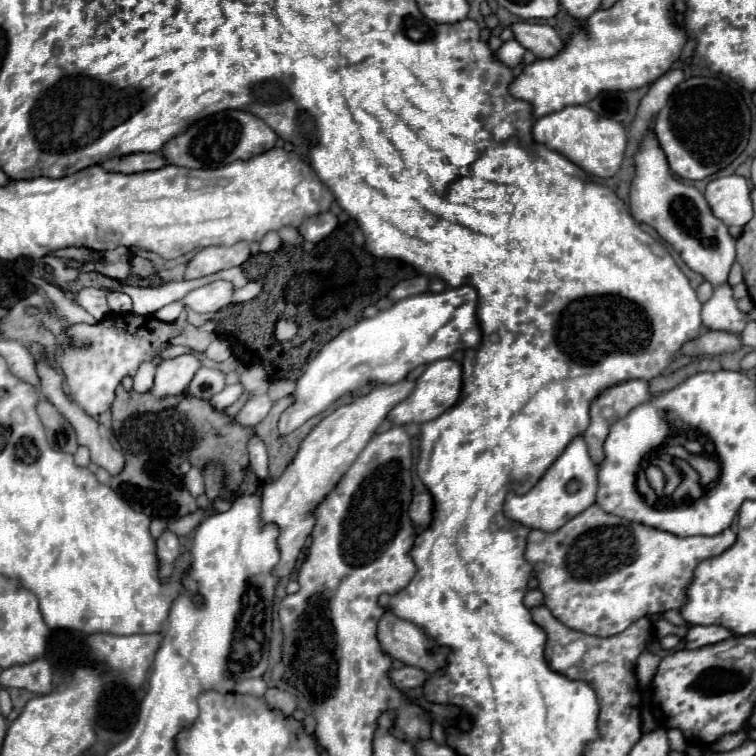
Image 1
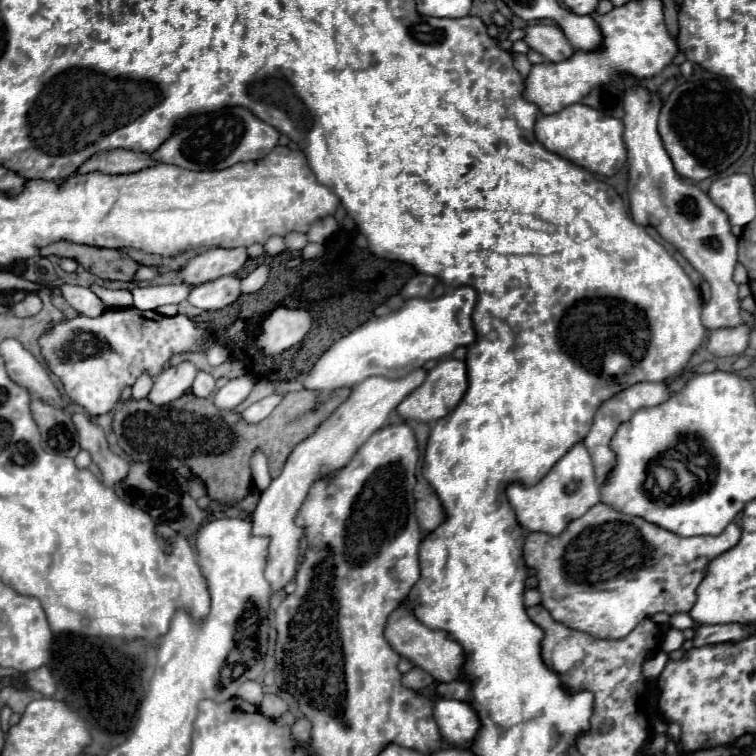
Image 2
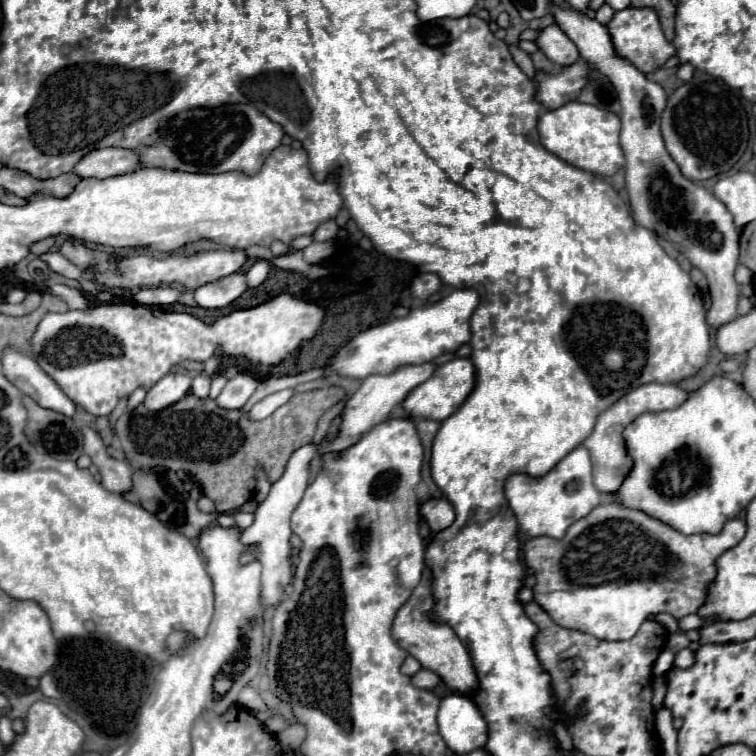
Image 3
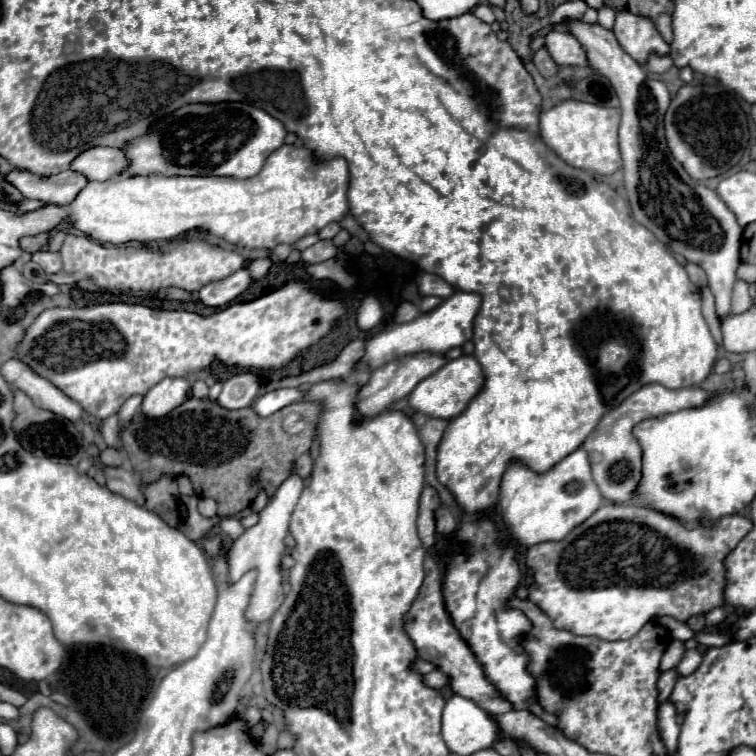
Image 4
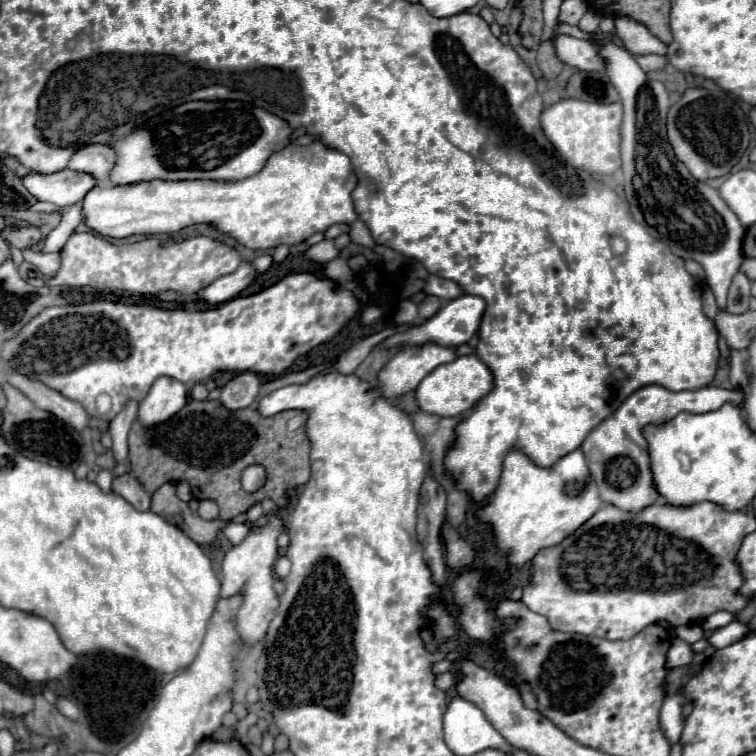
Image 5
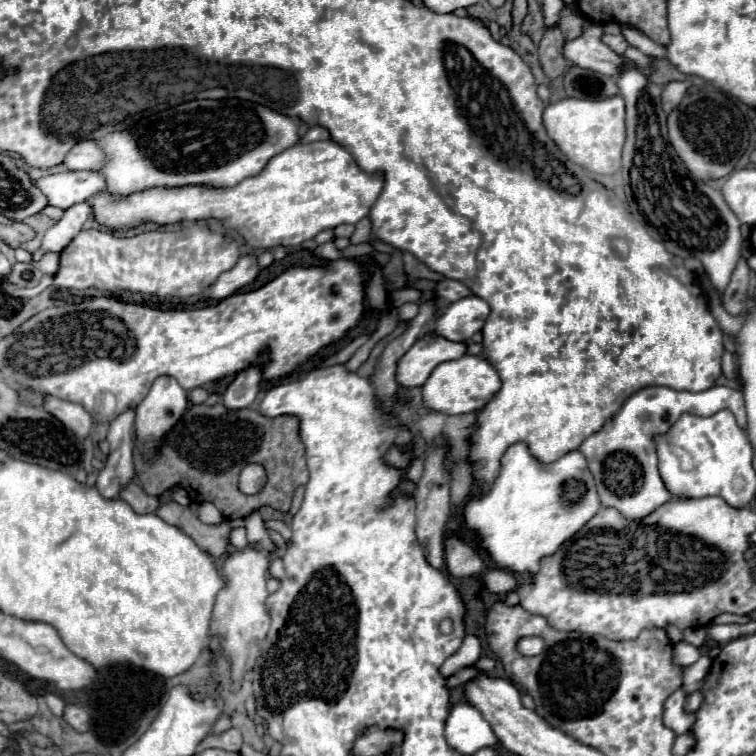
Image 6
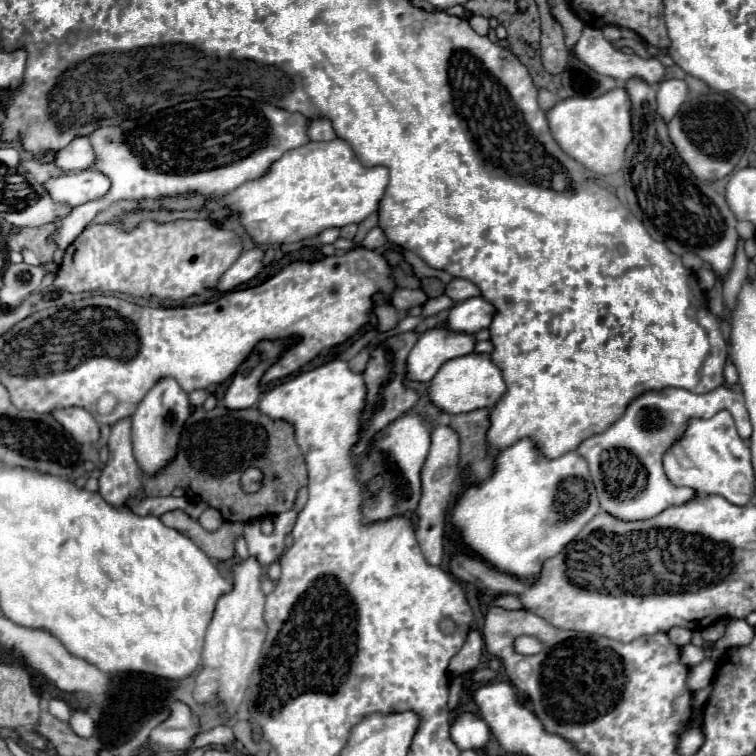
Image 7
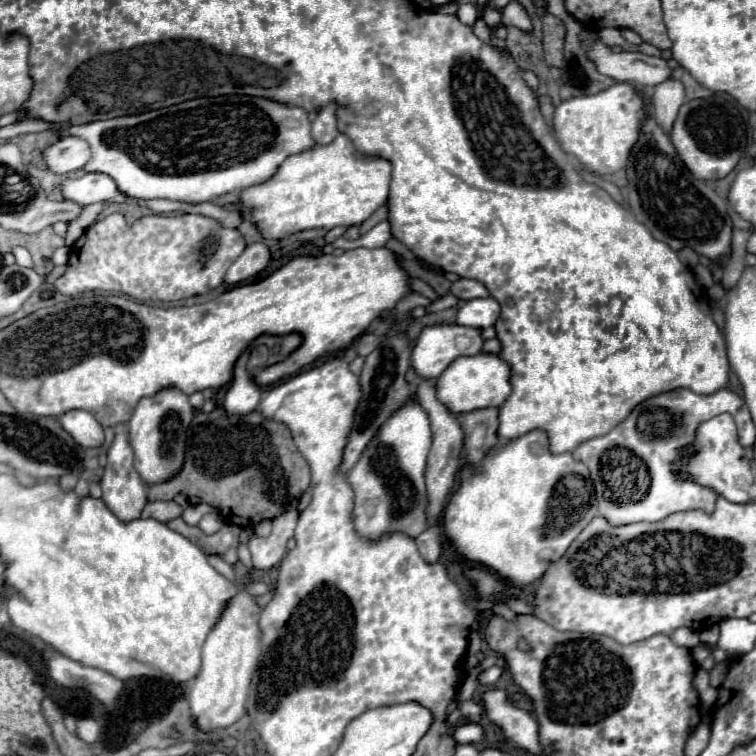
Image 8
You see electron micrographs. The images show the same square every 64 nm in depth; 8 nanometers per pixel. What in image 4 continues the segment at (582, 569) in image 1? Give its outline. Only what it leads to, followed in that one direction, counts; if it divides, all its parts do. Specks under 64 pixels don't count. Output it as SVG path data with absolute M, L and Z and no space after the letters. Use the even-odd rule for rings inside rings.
M608 502L604 506L600 506L588 520L584 520L582 524L578 524L564 540L560 542L542 542L542 544L534 544L528 548L528 566L534 570L534 584L530 586L530 600L550 616L550 620L554 622L556 628L560 630L568 630L574 634L584 634L584 636L596 636L602 640L628 640L632 638L648 620L652 620L654 616L672 616L680 622L686 622L690 616L696 614L706 614L712 608L718 608L724 604L724 558L736 548L736 544L752 530L752 522L740 514L732 514L732 516L724 516L720 522L716 522L712 528L706 526L698 526L694 530L686 530L678 520L664 516L652 508L634 504L634 502L626 502L626 504L618 504L618 502Z

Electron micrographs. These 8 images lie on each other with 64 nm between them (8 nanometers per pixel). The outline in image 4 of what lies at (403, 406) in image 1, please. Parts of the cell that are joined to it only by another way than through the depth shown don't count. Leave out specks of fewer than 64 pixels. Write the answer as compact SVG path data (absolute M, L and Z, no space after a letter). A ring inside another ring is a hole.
M460 356L456 360L450 360L446 362L436 374L432 374L430 378L422 380L410 394L408 398L408 406L416 412L422 412L426 416L432 416L432 418L444 418L444 420L450 420L454 416L458 416L466 406L468 402L480 392L484 384L484 374L482 374L482 368L480 364L476 362L474 356Z

